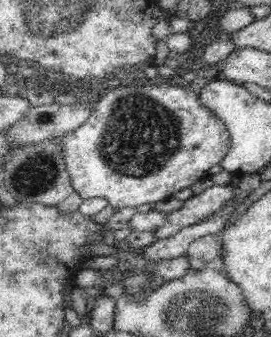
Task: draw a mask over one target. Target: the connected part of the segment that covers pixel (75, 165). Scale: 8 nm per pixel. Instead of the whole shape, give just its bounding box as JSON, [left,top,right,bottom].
[52,83,230,210]

